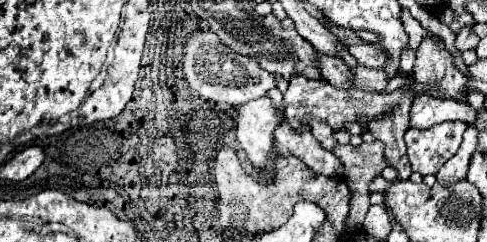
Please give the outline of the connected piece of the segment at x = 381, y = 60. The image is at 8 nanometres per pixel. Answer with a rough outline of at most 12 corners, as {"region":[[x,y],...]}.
{"region":[[378,43],[348,47],[360,65],[382,69],[388,63]]}

